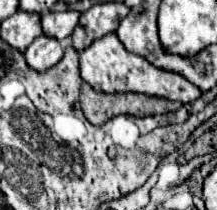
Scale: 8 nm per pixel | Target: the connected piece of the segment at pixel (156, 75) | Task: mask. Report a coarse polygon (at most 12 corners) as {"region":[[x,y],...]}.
{"region":[[115,32],[79,56],[81,78],[105,94],[141,92],[189,104],[181,74],[125,50]]}

